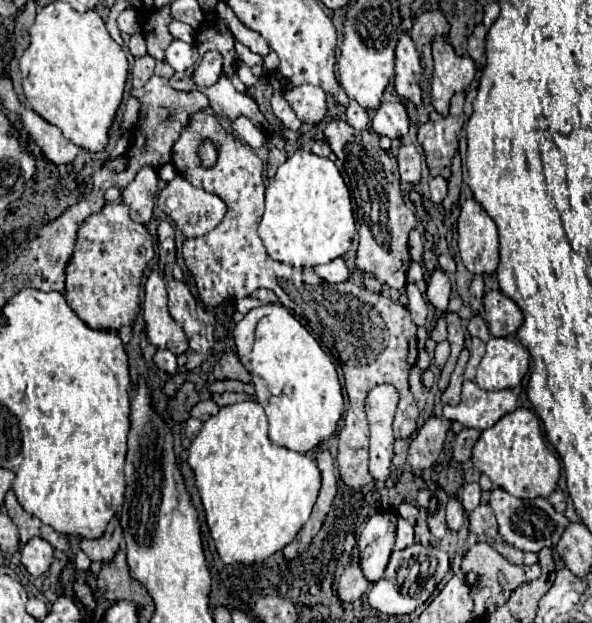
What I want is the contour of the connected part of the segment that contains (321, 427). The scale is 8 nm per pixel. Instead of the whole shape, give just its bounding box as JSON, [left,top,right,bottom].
[234,304,344,452]

